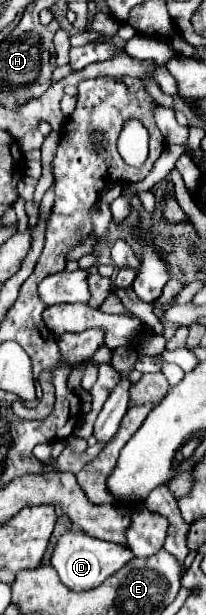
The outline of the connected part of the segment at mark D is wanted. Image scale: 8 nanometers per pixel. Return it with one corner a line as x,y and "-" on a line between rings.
64,532
58,542
56,548
52,552
52,566
56,568
60,580
76,592
92,590
96,586
100,586
108,576
112,576
114,572
118,572
128,560
132,560
130,548
118,546
114,542
102,542
98,538
92,538
84,532

